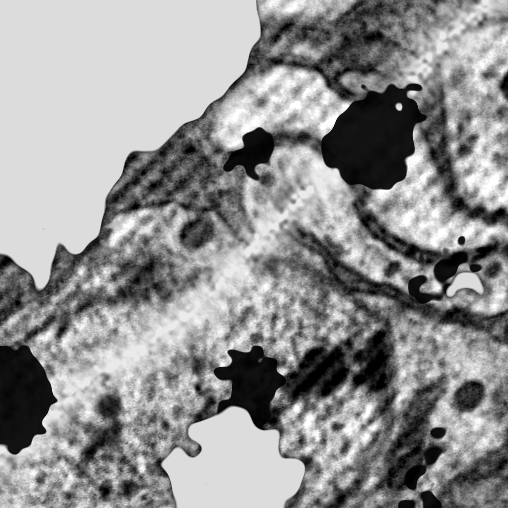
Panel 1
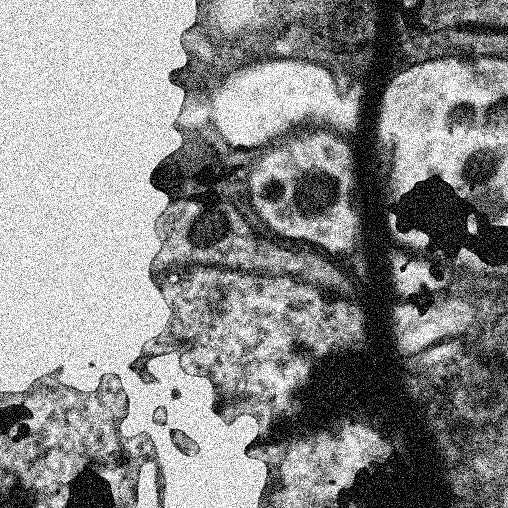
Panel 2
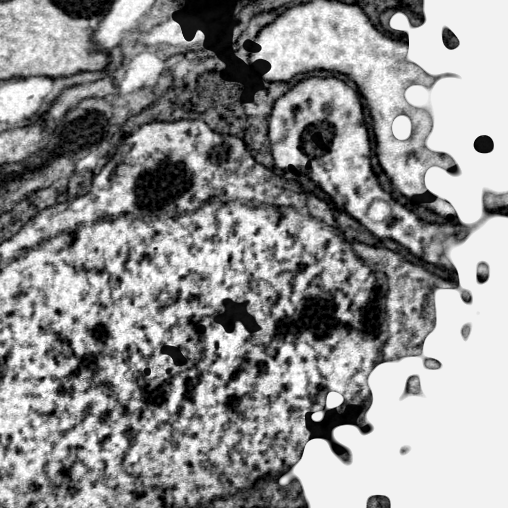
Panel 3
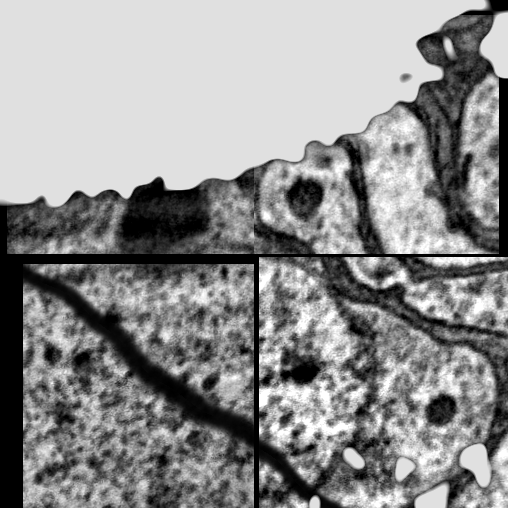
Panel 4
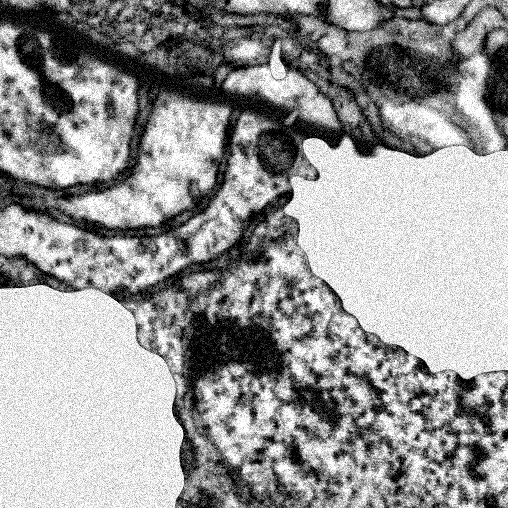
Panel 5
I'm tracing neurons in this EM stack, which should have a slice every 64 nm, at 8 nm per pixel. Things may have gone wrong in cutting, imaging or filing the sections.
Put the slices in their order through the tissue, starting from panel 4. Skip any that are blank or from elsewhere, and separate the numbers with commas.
4, 3, 1, 5, 2

